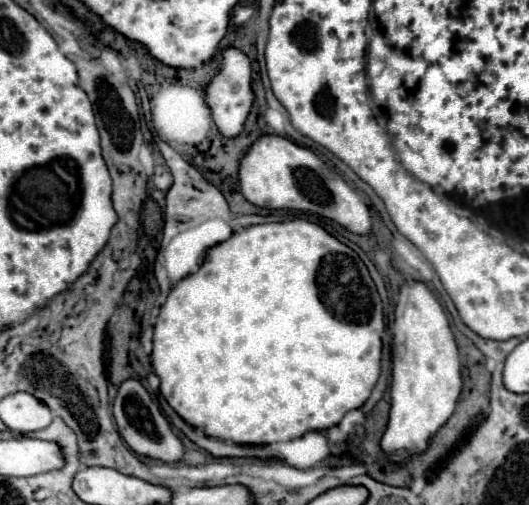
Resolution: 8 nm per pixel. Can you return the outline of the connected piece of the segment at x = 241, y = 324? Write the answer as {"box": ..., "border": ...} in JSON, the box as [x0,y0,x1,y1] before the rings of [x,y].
{"box":[151,219,383,445],"border":[[[293,219],[283,223],[251,225],[235,231],[227,241],[211,247],[197,273],[181,279],[161,305],[161,313],[155,323],[151,363],[161,379],[161,393],[167,403],[193,427],[205,431],[205,435],[233,441],[241,445],[269,445],[277,441],[291,441],[307,431],[325,431],[337,425],[351,409],[359,409],[371,395],[381,371],[381,333],[383,333],[383,305],[377,287],[359,259],[359,255],[329,235],[317,223],[305,219]]]}

